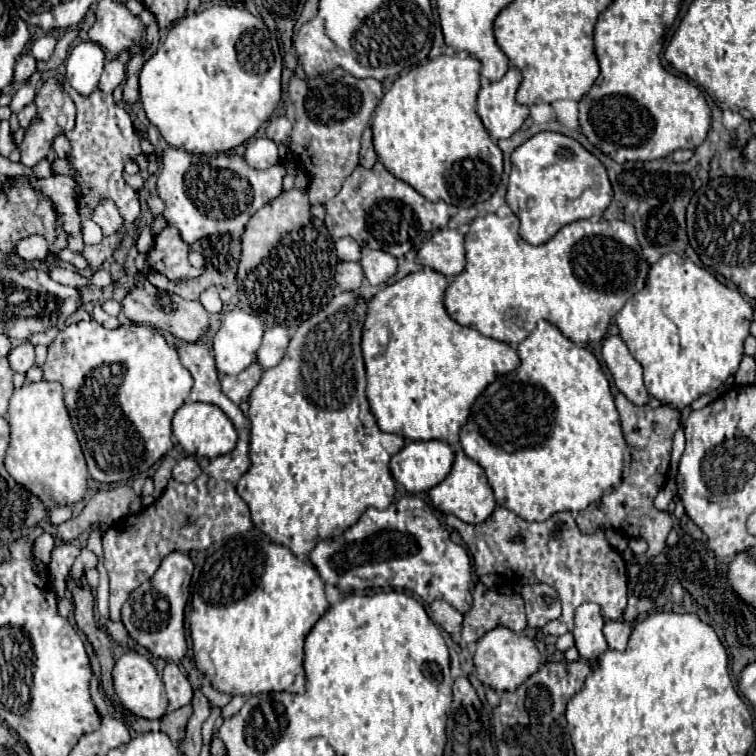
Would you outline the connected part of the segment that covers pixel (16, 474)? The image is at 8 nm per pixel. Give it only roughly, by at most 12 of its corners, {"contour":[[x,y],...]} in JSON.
{"contour":[[60,383],[16,389],[4,467],[46,507],[82,501],[88,469]]}

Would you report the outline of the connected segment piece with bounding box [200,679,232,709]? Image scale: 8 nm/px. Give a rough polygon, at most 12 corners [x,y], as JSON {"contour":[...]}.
{"contour":[[208,679],[202,681],[204,697],[210,707],[224,707],[230,695],[216,691]]}

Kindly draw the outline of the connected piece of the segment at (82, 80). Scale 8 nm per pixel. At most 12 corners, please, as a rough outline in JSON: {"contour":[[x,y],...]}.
{"contour":[[78,43],[66,61],[66,79],[80,95],[98,87],[102,47]]}

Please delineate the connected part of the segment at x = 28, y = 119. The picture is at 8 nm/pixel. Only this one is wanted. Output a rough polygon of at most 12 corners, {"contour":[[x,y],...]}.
{"contour":[[26,105],[18,113],[20,127],[28,127],[36,115],[36,105]]}

